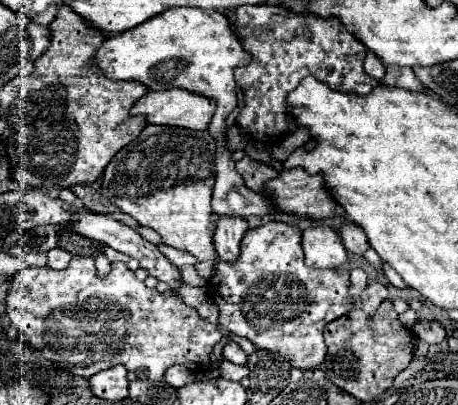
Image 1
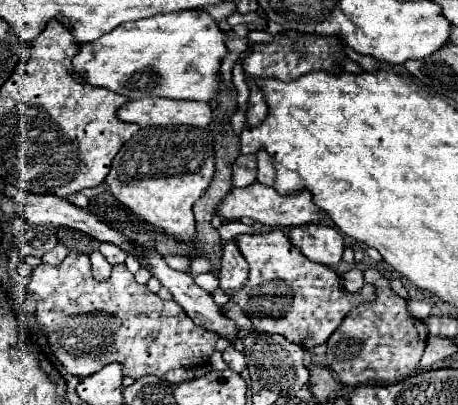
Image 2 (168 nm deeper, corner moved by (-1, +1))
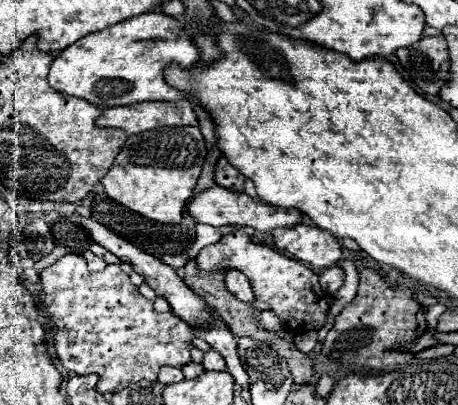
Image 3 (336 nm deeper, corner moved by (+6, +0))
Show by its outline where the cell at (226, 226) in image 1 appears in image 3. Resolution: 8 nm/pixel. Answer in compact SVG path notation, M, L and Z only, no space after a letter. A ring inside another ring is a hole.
M228 271L226 273L226 287L228 291L238 297L240 301L246 301L246 303L252 303L256 297L252 293L252 287L248 283L248 279L240 273L240 271Z

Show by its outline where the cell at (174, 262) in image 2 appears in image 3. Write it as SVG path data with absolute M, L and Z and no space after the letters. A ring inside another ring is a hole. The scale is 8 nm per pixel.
M198 223L188 251L186 253L170 253L170 255L162 257L162 261L166 265L170 265L172 269L180 269L180 267L184 267L188 259L195 257L200 271L206 271L206 269L210 269L210 271L228 271L228 269L242 271L248 277L256 299L272 305L272 311L276 315L282 315L282 319L286 321L286 325L290 329L296 329L296 327L320 329L326 323L326 311L330 309L330 295L320 287L318 275L314 271L310 271L306 265L302 265L300 261L288 259L286 255L278 253L276 249L272 249L264 243L252 243L244 231L232 229L232 231L224 233L224 237L222 237L222 231L219 228Z

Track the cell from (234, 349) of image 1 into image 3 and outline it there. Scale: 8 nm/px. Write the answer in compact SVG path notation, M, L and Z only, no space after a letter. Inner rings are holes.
M212 349L204 353L202 367L204 367L206 371L226 371L224 359L220 359L220 355L216 355L216 351L212 351Z

